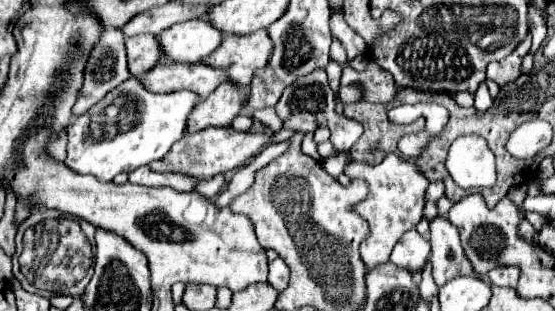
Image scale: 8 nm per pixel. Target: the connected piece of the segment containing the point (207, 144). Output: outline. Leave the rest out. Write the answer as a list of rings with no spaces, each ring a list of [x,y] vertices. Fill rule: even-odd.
[[[207,127],[207,129],[201,129],[193,135],[183,135],[171,147],[169,155],[165,155],[165,159],[157,161],[157,167],[153,171],[183,173],[183,175],[197,177],[197,179],[209,179],[209,177],[215,177],[219,173],[227,173],[227,171],[243,167],[247,163],[247,159],[251,159],[253,155],[257,155],[263,149],[263,143],[287,141],[287,139],[291,139],[293,133],[295,131],[281,129],[279,133],[273,133],[271,137],[267,137],[263,133],[239,133],[239,131],[233,131],[233,127]],[[189,149],[193,149],[193,155],[187,155]]]

